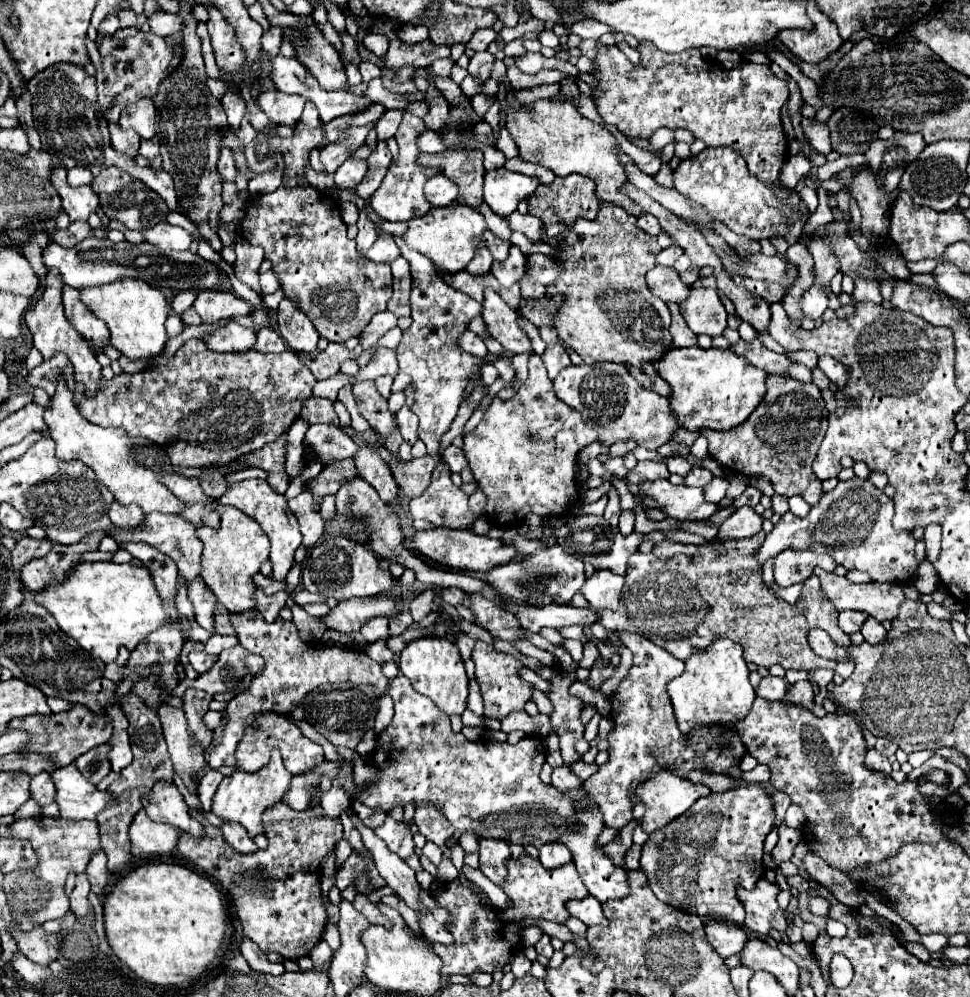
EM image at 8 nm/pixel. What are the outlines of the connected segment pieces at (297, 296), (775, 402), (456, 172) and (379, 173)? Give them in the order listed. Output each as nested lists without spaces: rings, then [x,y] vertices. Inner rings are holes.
[[[307,101],[301,121],[299,121],[299,125],[295,125],[295,133],[291,139],[277,137],[255,149],[257,155],[269,155],[273,151],[283,153],[289,181],[283,183],[277,191],[249,201],[251,205],[247,207],[245,217],[241,221],[241,233],[251,245],[261,245],[265,249],[265,259],[269,259],[273,263],[273,269],[281,277],[281,287],[285,291],[285,297],[289,297],[299,309],[303,309],[307,313],[307,317],[313,321],[319,335],[325,337],[327,341],[345,343],[351,337],[359,337],[363,327],[369,323],[369,319],[375,313],[387,309],[387,303],[393,293],[393,289],[391,289],[393,277],[391,277],[389,265],[385,265],[385,263],[367,261],[367,265],[363,269],[359,269],[355,241],[347,237],[347,225],[341,219],[339,203],[329,197],[321,199],[319,191],[313,189],[309,183],[305,183],[305,187],[297,185],[295,175],[303,175],[303,167],[309,159],[309,151],[315,147],[321,147],[321,145],[323,145],[323,121],[321,121],[315,105],[311,105],[311,101]]]
[[[769,375],[767,395],[745,423],[729,431],[701,429],[709,441],[709,455],[721,465],[751,477],[765,477],[773,483],[775,493],[791,497],[801,495],[811,507],[823,497],[821,481],[815,477],[811,463],[827,431],[827,409],[821,391],[813,383],[799,383],[791,377]]]
[[[473,149],[473,151],[443,151],[443,153],[421,153],[419,155],[419,165],[429,165],[429,167],[439,167],[457,187],[459,187],[459,197],[457,201],[465,205],[481,205],[483,197],[483,181],[485,177],[485,167],[483,167],[483,151]]]
[[[381,141],[367,159],[367,177],[355,187],[355,193],[363,201],[367,201],[371,197],[371,193],[381,185],[381,181],[389,169],[389,161],[391,161],[391,153],[389,153],[385,141]]]

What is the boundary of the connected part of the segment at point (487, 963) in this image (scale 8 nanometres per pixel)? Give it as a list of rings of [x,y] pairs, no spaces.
[[[523,855],[521,859],[511,859],[507,861],[509,875],[503,883],[503,891],[509,895],[513,905],[505,911],[499,911],[498,921],[495,921],[495,909],[487,911],[481,903],[479,897],[475,897],[467,887],[461,887],[459,881],[449,883],[437,897],[437,905],[449,909],[449,917],[453,919],[451,925],[451,935],[455,937],[453,945],[439,945],[431,943],[431,949],[441,957],[443,975],[473,975],[473,973],[495,973],[499,971],[509,959],[515,945],[519,945],[519,935],[521,929],[527,925],[533,925],[535,919],[547,919],[547,921],[557,921],[565,923],[569,913],[565,903],[569,899],[583,899],[589,895],[587,887],[581,883],[577,869],[573,863],[567,863],[559,869],[545,869],[539,859],[533,859],[529,855]]]

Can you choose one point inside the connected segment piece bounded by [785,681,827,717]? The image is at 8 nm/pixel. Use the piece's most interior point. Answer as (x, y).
(801, 693)

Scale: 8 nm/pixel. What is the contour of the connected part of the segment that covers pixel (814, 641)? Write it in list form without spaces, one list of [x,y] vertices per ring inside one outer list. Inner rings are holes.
[[[812,629],[809,631],[807,639],[811,649],[817,655],[821,655],[825,659],[839,661],[839,649],[843,649],[843,647],[837,647],[835,641],[831,641],[827,637],[827,633],[823,633],[823,629]]]

